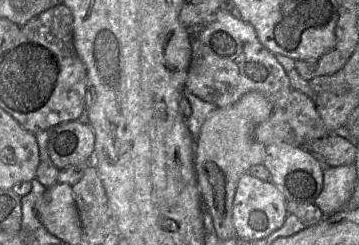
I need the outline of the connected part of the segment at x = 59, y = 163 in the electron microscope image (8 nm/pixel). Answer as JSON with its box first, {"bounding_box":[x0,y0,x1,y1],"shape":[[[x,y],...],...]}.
{"bounding_box":[48,120,95,169],"shape":[[[72,120],[55,127],[48,142],[49,158],[58,169],[90,162],[95,135],[88,123]]]}

